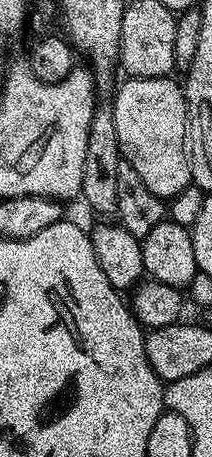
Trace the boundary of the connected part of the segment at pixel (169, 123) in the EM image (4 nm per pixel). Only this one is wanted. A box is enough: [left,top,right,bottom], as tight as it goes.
[111,77,192,200]

